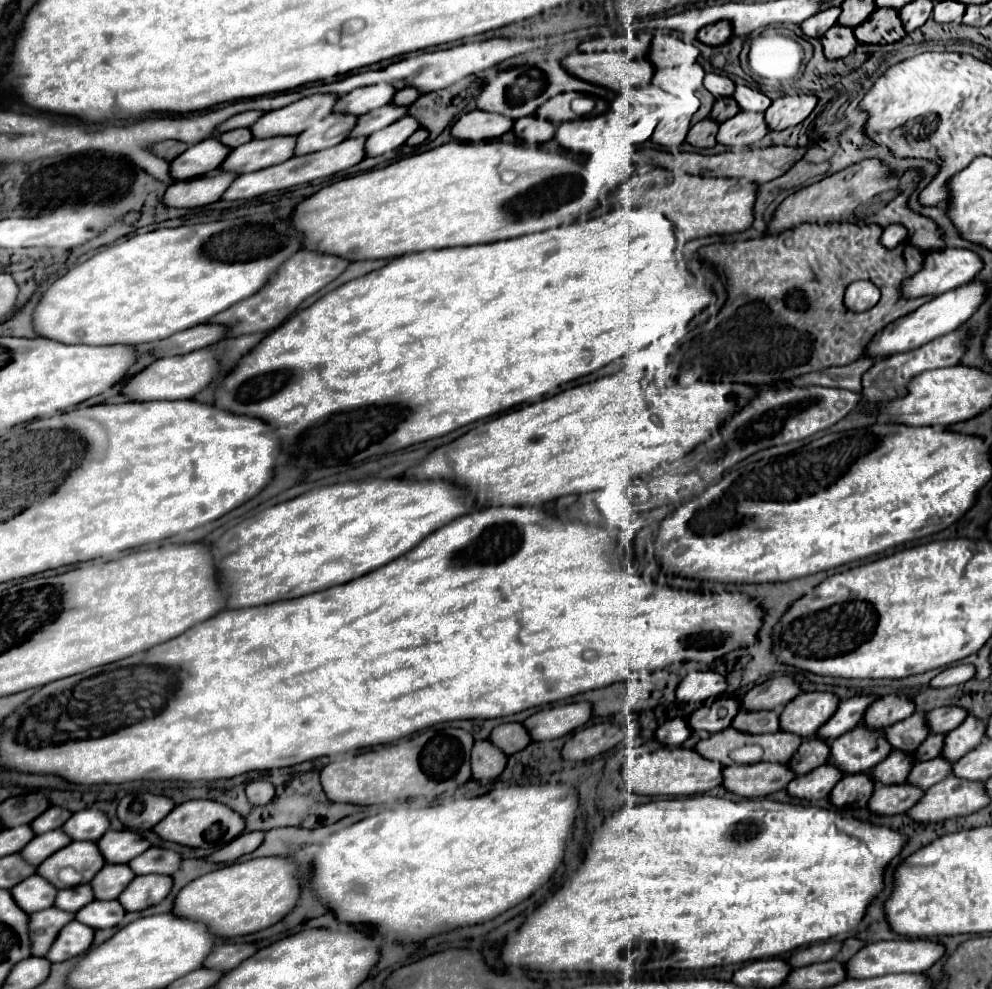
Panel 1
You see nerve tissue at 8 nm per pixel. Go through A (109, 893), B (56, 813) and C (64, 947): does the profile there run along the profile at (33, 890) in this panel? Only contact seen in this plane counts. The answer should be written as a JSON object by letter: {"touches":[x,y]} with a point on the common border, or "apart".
{"A":"apart","B":"apart","C":"apart"}

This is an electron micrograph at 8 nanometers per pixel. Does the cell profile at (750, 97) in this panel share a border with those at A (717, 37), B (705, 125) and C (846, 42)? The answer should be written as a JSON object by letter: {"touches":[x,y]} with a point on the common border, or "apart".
{"A":"apart","B":"apart","C":"apart"}

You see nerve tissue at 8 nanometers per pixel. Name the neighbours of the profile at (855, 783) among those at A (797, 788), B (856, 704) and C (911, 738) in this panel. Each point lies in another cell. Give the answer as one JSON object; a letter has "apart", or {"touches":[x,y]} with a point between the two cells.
{"A":{"touches":[834,785]},"B":"apart","C":"apart"}

